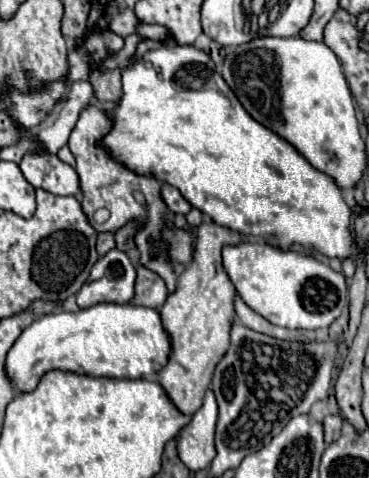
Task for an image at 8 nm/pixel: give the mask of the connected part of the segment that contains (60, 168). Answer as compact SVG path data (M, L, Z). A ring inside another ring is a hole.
M30 150L20 162L20 170L34 188L44 188L58 196L80 194L80 178L76 170L54 154L46 152L44 156L40 156L40 152Z

